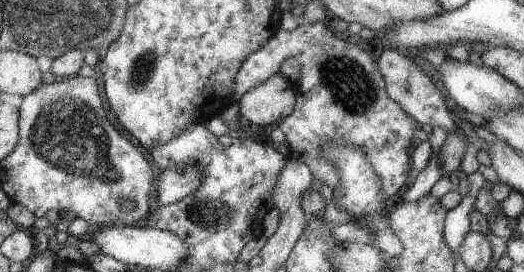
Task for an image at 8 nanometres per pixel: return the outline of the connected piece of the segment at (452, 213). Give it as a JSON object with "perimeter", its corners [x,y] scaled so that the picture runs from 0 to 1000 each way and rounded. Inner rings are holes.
{"perimeter":[[[897,706],[853,783],[849,886],[861,923],[876,923],[887,893],[887,871],[899,857],[899,783],[910,768],[910,710]]]}

